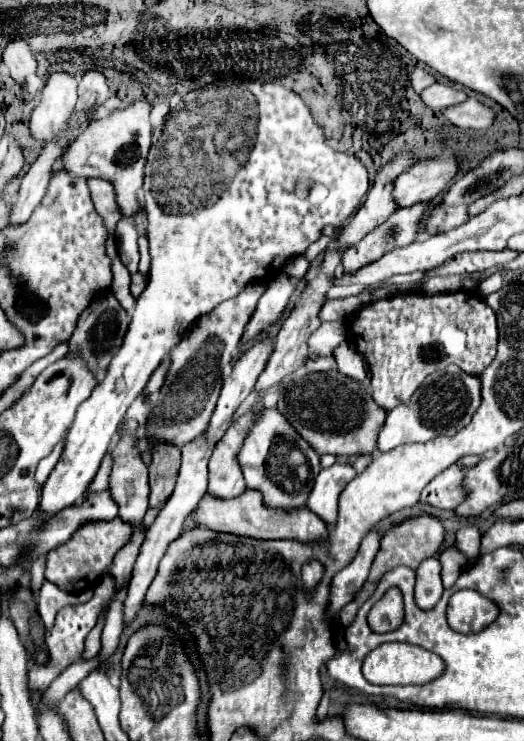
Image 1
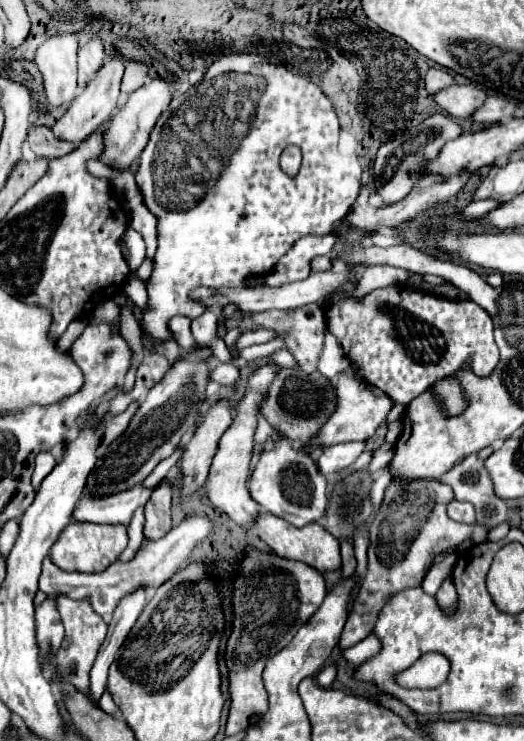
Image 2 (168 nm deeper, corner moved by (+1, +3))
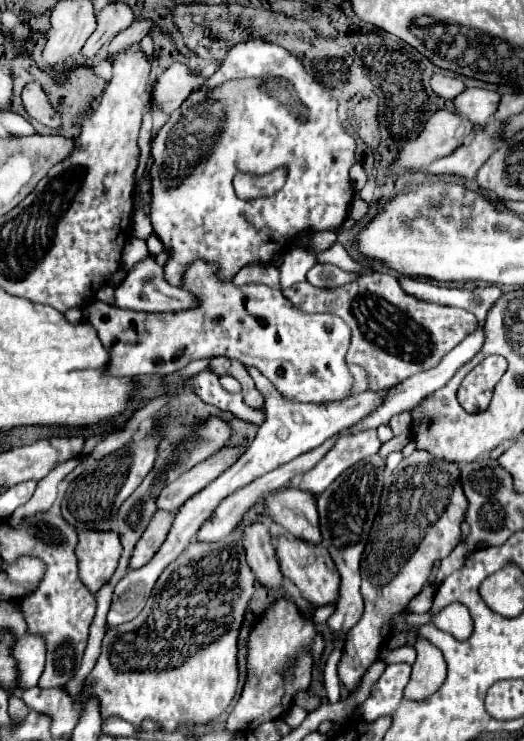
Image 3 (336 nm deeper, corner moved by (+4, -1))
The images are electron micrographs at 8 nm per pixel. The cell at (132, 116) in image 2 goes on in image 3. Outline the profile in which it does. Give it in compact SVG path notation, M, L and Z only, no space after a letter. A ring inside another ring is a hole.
M172 63L154 83L154 109L162 111L164 115L178 109L190 93L202 89L206 77L190 71L184 63Z

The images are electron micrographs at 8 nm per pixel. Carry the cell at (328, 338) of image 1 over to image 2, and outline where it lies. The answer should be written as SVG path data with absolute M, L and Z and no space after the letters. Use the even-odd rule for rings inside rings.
M325 331L325 341L319 357L319 371L329 375L329 379L333 379L343 369L347 369L347 365L349 359L343 355L343 349L339 347L339 339L331 331Z

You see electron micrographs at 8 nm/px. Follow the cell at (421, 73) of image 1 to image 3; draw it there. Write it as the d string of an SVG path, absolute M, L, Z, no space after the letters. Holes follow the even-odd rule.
M434 75L432 77L432 91L444 99L454 99L466 89L466 85L460 79L454 77L444 77L444 75Z

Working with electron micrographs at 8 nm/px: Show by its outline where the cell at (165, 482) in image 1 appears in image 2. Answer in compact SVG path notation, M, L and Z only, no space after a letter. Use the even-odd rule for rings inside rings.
M167 477L159 481L145 505L145 537L155 541L167 535L171 529L171 499L173 499L173 481Z

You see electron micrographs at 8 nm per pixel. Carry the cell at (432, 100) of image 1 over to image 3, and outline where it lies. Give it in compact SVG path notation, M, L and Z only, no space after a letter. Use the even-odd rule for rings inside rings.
M479 87L466 88L454 99L456 111L466 115L474 125L486 125L486 121L496 113L498 103L500 95L496 91Z

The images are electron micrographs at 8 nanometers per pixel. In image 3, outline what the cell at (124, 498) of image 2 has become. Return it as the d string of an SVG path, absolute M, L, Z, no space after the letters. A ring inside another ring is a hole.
M222 447L206 461L194 465L180 479L170 483L170 487L164 487L158 499L158 507L170 513L178 511L192 495L196 495L200 489L204 489L208 483L220 477L230 465L234 465L244 451L246 447Z

